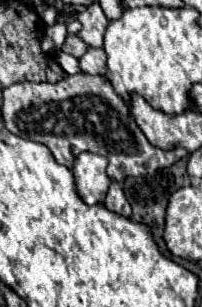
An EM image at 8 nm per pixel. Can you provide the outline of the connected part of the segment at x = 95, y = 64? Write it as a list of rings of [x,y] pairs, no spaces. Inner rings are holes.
[[[88,49],[84,57],[80,57],[80,71],[90,75],[102,75],[104,69],[104,51],[102,49]]]

